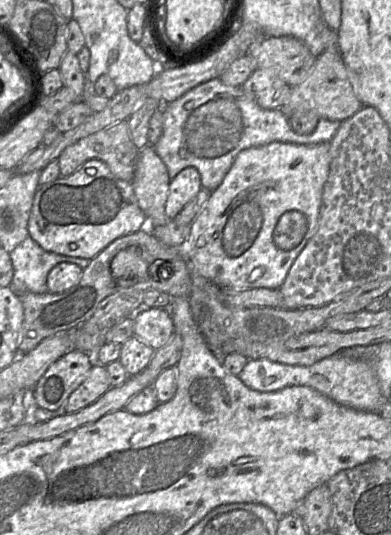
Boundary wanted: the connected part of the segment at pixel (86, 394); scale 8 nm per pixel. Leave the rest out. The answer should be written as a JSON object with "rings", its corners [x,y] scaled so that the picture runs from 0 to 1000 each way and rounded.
{"rings":[[[253,679],[240,680],[217,710],[179,736],[156,770],[202,768],[246,750],[284,721],[271,686]]]}

